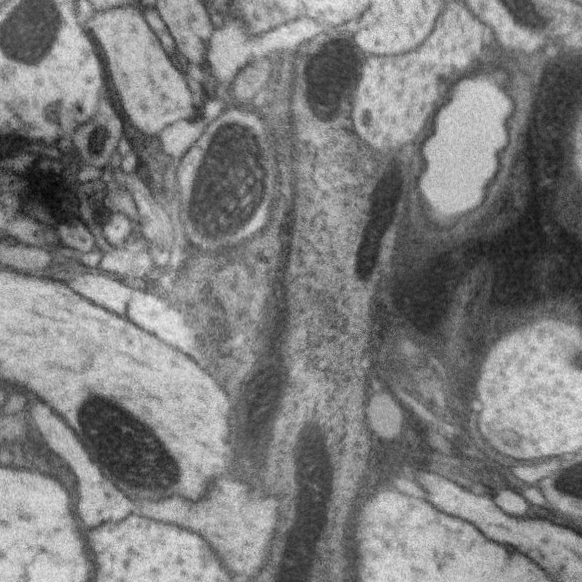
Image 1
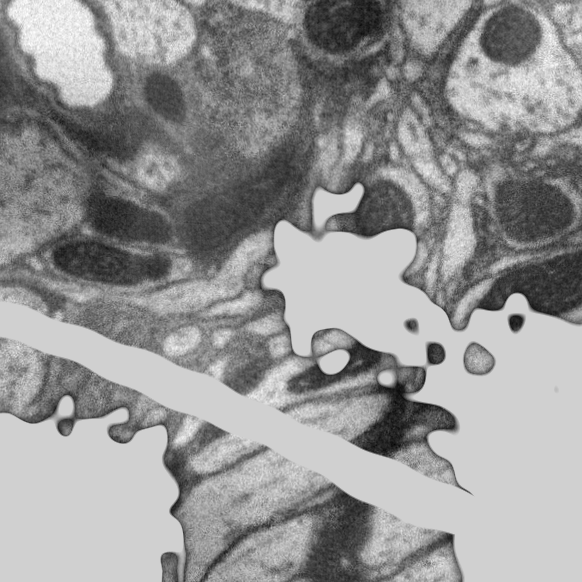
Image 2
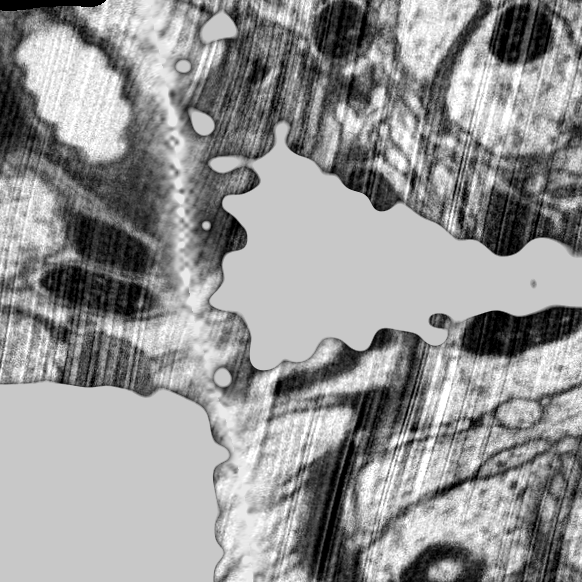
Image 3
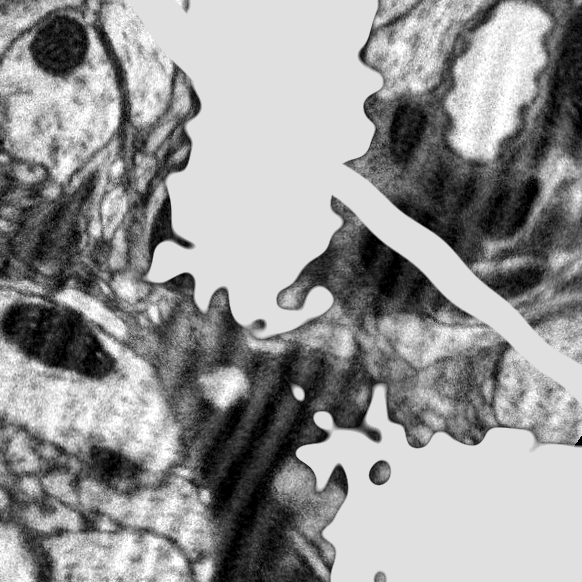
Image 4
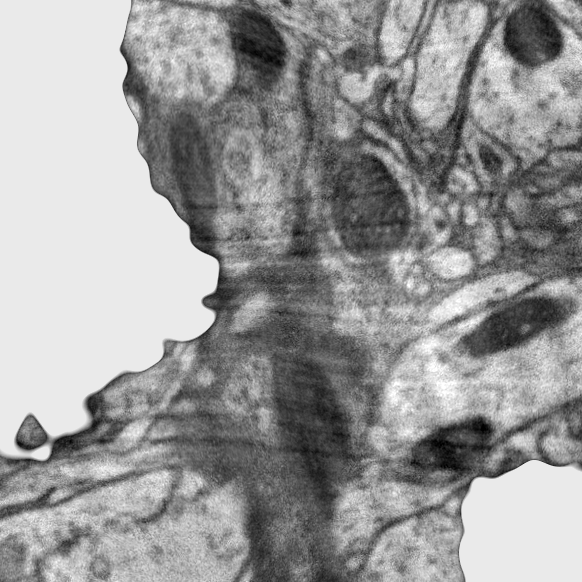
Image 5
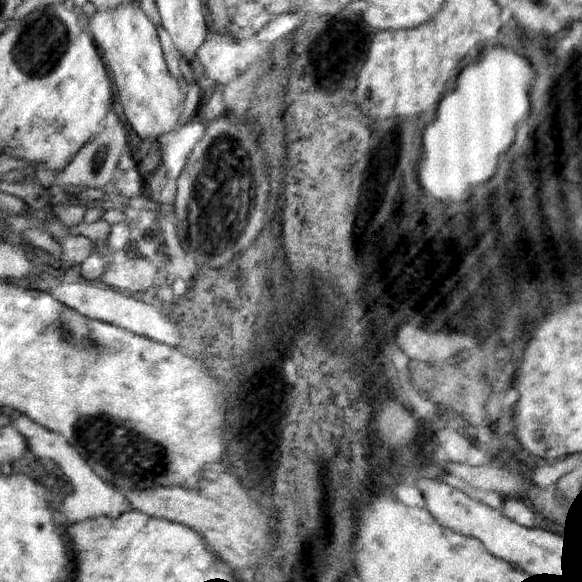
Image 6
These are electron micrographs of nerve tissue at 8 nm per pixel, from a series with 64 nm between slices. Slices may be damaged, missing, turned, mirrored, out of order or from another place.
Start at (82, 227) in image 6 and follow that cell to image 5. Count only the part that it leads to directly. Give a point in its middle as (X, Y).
(487, 247)

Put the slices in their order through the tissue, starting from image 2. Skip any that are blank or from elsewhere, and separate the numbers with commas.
2, 3, 4, 5, 6, 1

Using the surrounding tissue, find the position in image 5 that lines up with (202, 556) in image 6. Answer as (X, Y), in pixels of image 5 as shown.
(369, 553)

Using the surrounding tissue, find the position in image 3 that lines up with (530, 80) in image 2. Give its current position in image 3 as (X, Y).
(534, 84)

